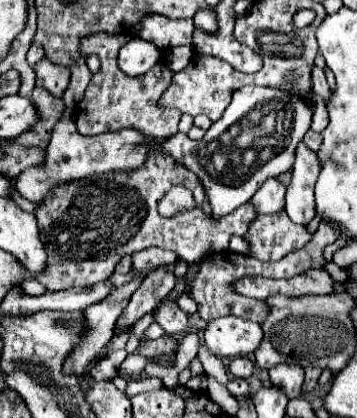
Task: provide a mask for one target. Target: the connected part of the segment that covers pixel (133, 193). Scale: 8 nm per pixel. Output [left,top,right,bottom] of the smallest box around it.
[35,154,255,292]

